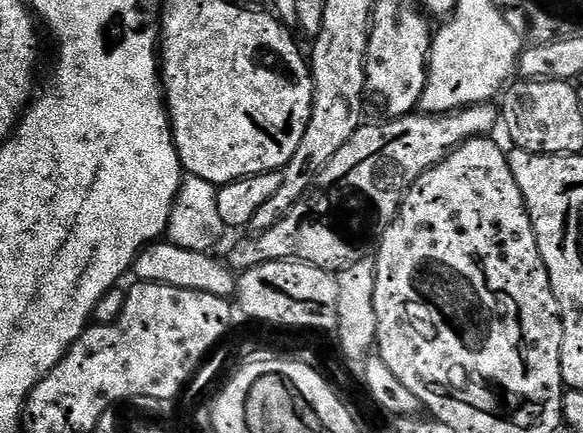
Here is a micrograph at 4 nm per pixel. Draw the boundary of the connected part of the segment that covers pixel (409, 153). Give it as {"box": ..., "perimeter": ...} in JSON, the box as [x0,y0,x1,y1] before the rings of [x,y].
{"box":[224,102,500,273],"perimeter":[[[493,102],[473,103],[470,107],[461,107],[458,111],[449,111],[443,115],[424,115],[411,113],[385,120],[387,123],[370,123],[359,126],[356,134],[349,139],[314,177],[313,183],[305,195],[290,210],[272,225],[272,229],[247,234],[247,239],[238,239],[224,255],[231,271],[241,273],[256,265],[264,265],[281,259],[296,259],[299,263],[311,263],[320,269],[337,273],[351,267],[356,261],[367,258],[377,248],[378,240],[388,229],[388,225],[402,205],[402,196],[411,183],[428,169],[436,166],[445,155],[450,154],[461,143],[469,139],[480,139],[491,134],[490,130],[500,123],[500,111]]]}

